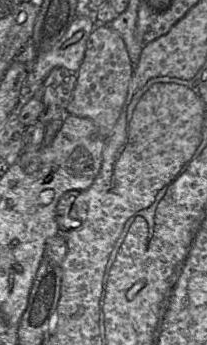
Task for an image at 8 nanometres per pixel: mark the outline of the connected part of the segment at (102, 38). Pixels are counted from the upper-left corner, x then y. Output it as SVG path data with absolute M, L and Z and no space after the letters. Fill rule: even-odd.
M96 25L91 32L85 55L77 71L73 97L66 113L90 119L104 138L113 130L129 90L134 67L120 34L110 25Z

